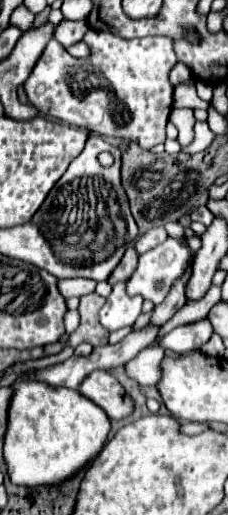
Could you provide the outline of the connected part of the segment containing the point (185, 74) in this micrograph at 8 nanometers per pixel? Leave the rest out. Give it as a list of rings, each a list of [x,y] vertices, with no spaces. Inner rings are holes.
[[[177,63],[177,67],[171,71],[171,79],[173,79],[173,85],[185,83],[185,81],[197,81],[197,77],[191,73],[191,69],[185,63]]]

